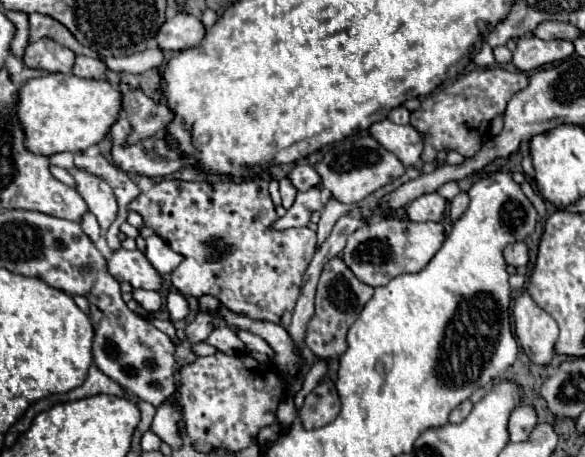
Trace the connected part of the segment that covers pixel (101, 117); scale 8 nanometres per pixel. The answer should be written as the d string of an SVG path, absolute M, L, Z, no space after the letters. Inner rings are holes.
M48 74L28 80L18 94L18 118L26 132L26 148L34 154L52 156L58 152L82 152L106 138L110 126L118 120L122 110L122 94L108 80L86 80L74 74Z

